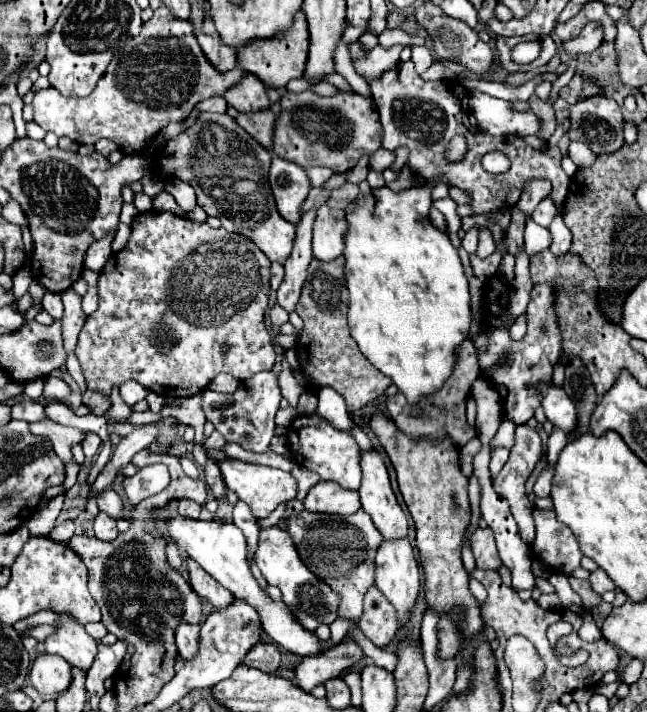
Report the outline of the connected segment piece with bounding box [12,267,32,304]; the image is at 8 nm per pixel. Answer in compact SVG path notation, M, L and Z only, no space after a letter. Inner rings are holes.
M22 267L22 269L20 269L12 279L14 279L14 287L12 287L12 289L14 289L14 293L16 293L16 300L13 304L16 304L24 293L28 291L28 285L32 283L32 273L30 273L28 267L26 267L26 269Z

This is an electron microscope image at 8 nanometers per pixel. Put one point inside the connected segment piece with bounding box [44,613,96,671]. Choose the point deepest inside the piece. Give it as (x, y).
(70, 641)

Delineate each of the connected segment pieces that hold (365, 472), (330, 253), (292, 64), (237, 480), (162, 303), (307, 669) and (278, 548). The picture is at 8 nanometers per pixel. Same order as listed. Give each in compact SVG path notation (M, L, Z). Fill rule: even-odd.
M376 449L362 451L360 467L362 467L362 485L358 493L362 509L372 517L374 525L386 539L404 537L408 531L406 513L396 501L380 453Z
M322 205L318 209L316 221L314 221L314 241L312 251L314 259L318 261L334 261L344 251L344 231L346 223L342 221L342 209L332 209L328 205Z
M296 13L292 25L278 33L276 37L268 37L268 39L252 39L250 43L246 43L240 51L238 51L238 63L242 69L256 73L256 77L266 85L266 87L274 87L274 89L284 89L286 83L290 79L300 79L302 77L302 69L306 65L306 57L308 57L308 25L306 25L306 17L304 13Z
M232 457L218 461L218 467L220 467L226 487L230 491L234 491L238 495L238 499L242 499L250 507L250 511L256 519L268 517L276 509L278 503L292 501L296 497L296 481L290 473L286 473L282 469L264 467L264 465L256 465L256 463L248 463L248 461L232 459Z
M146 211L146 213L138 213L134 217L132 223L132 235L126 243L126 247L118 253L112 253L112 257L106 261L104 269L100 271L100 279L98 279L98 309L86 317L86 323L78 335L78 345L76 345L76 357L80 361L86 385L90 391L96 391L100 395L110 395L112 387L120 387L122 383L134 379L140 385L144 385L146 389L168 397L168 399L176 399L176 397L192 397L198 395L202 389L206 389L206 385L210 385L210 381L220 375L220 373L232 373L232 377L244 381L250 379L252 375L260 373L260 371L270 371L276 363L276 353L274 347L268 347L268 329L266 325L256 325L256 299L258 299L258 291L268 291L268 281L270 281L270 259L246 237L238 235L238 233L230 233L226 229L214 229L208 223L196 223L190 221L188 217L178 217L174 213L160 213L160 211Z
M348 637L340 645L324 649L318 655L304 657L300 665L294 669L294 683L310 693L316 685L326 683L328 679L340 677L346 669L350 669L362 657L362 649L352 643Z
M278 525L260 529L260 541L258 541L258 547L254 551L254 563L262 571L268 585L274 585L282 591L284 603L288 605L292 615L302 623L304 629L314 631L318 625L322 625L322 623L330 625L332 621L338 619L338 615L336 615L338 595L326 583L318 581L302 565L296 549L294 549L294 543L290 541L290 535L284 529L280 529Z

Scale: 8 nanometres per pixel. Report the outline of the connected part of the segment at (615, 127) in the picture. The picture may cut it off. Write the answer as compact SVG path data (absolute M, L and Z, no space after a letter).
M594 95L570 109L570 139L586 143L594 153L614 153L624 145L622 111L614 99Z

